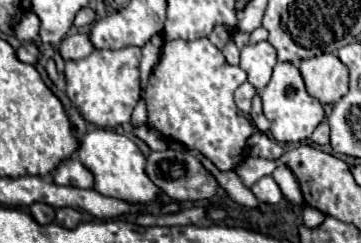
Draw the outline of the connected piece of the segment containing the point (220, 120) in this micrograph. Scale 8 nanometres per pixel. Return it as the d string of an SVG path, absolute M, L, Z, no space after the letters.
M207 38L193 42L167 40L161 60L153 68L142 98L147 104L147 122L163 138L185 144L207 156L219 170L235 170L247 152L251 122L239 112L233 92L247 80L239 66L227 64L225 56Z

